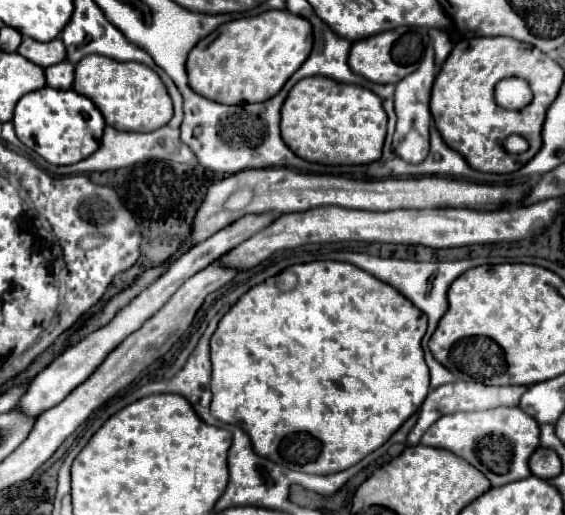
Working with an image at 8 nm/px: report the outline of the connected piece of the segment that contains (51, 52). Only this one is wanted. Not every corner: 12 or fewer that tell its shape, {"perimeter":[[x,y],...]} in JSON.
{"perimeter":[[25,37],[17,53],[43,69],[65,61],[61,39]]}

